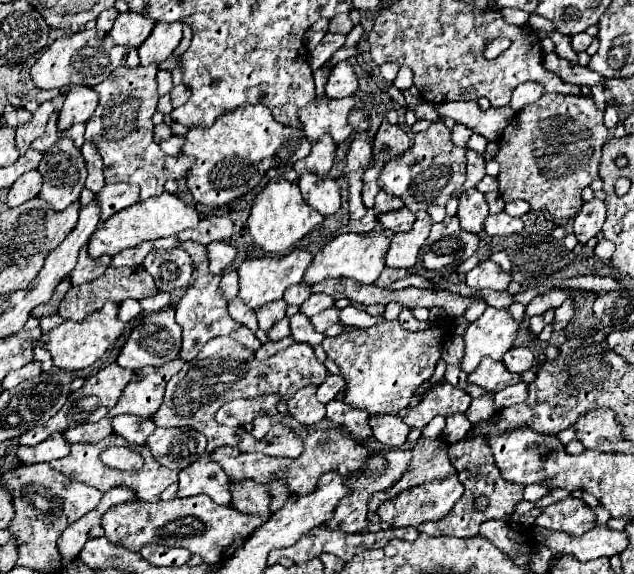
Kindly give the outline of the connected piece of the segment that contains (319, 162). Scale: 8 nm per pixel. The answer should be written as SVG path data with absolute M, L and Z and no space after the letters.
M324 135L324 139L312 143L310 155L308 155L306 159L298 161L298 163L294 165L294 169L296 169L298 173L302 173L304 169L312 169L312 171L316 171L320 177L324 177L324 175L328 175L328 171L332 169L332 163L334 163L334 157L336 157L336 149L338 149L338 145L332 143L332 137L330 137L330 135Z

